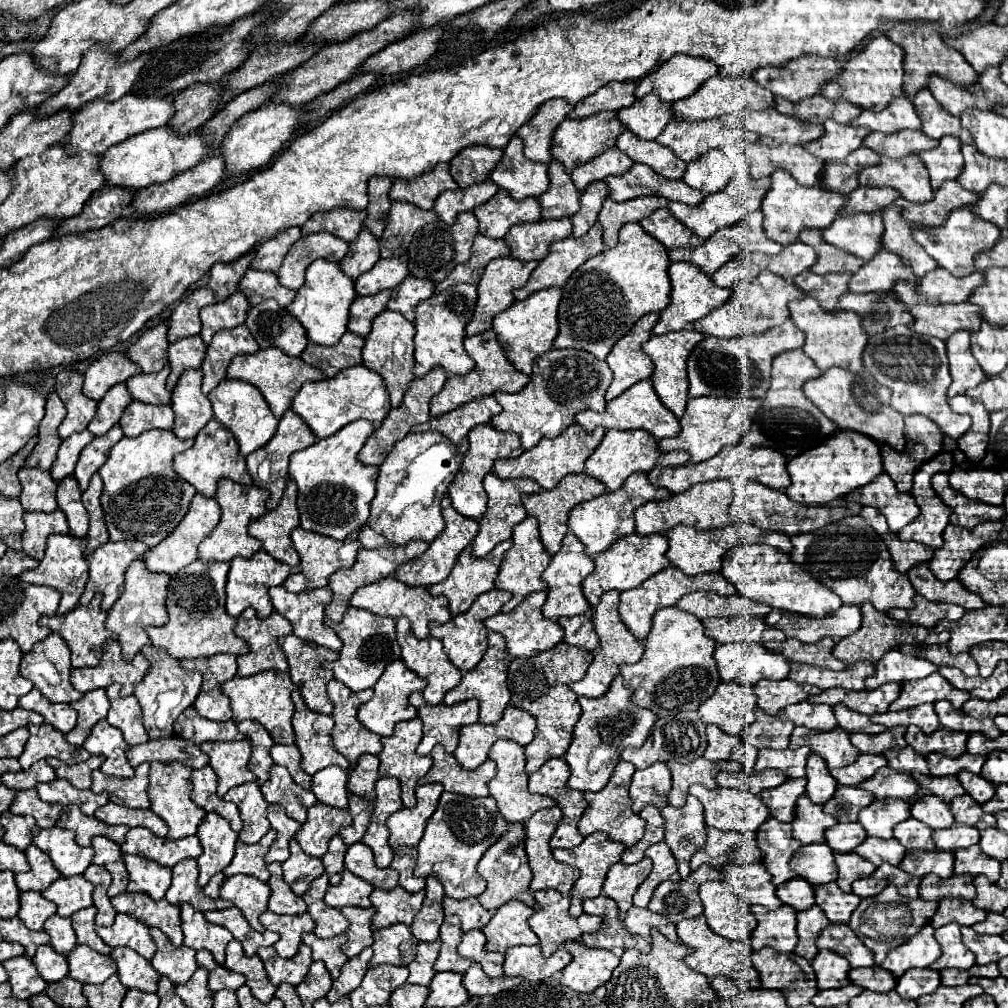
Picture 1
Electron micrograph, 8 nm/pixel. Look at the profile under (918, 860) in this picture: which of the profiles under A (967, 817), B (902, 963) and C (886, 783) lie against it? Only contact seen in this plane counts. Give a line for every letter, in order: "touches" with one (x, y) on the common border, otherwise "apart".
A: apart
B: apart
C: apart

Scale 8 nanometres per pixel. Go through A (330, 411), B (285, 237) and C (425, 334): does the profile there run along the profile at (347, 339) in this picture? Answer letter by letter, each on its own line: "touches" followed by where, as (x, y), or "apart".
A: touches (341, 370)
B: apart
C: apart

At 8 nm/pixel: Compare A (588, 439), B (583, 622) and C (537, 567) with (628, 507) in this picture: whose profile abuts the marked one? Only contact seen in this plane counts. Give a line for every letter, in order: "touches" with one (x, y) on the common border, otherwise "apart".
A: apart
B: apart
C: apart

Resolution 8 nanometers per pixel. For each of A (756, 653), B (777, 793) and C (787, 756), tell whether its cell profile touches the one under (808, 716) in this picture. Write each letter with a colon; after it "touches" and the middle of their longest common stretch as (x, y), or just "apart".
A: apart
B: apart
C: apart

